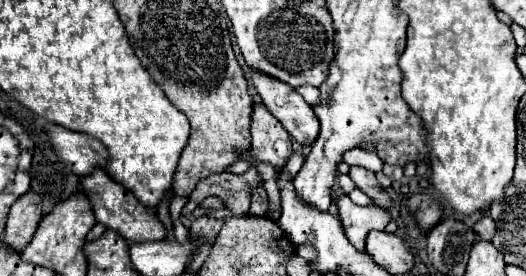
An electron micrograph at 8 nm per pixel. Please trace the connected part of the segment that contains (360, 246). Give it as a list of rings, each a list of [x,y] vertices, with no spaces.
[[[348,196],[338,198],[338,212],[340,212],[340,222],[344,228],[344,234],[352,242],[352,246],[358,252],[366,252],[366,236],[370,230],[384,230],[386,224],[392,220],[390,212],[384,208],[378,208],[374,204],[370,206],[356,206]]]

